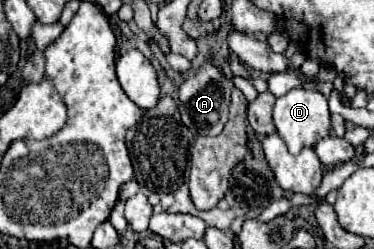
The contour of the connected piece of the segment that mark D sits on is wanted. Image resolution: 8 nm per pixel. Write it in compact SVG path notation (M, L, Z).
M294 88L288 94L280 96L274 104L274 124L276 132L284 138L290 154L298 154L306 146L314 146L318 140L328 136L330 130L330 112L328 112L328 100L318 90L304 90Z

